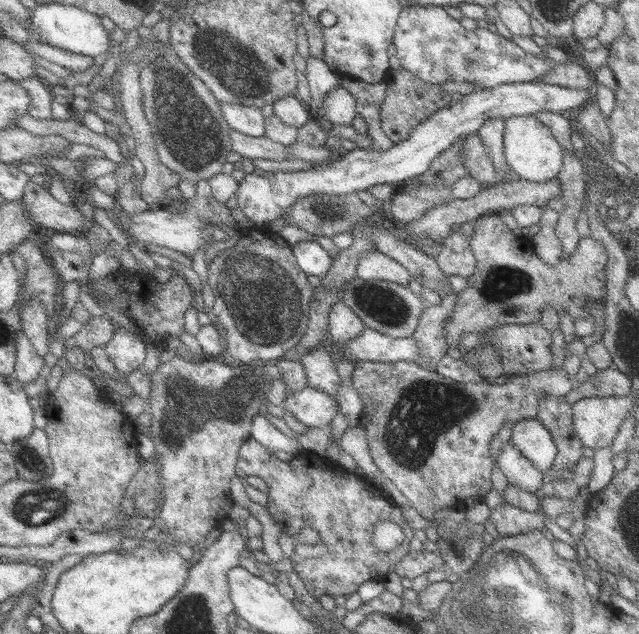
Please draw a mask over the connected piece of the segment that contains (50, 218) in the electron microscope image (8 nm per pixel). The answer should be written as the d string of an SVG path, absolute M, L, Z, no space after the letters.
M29 180L23 196L28 214L38 229L54 229L59 233L84 237L91 227L91 222L74 203L59 202L49 194L47 186Z

